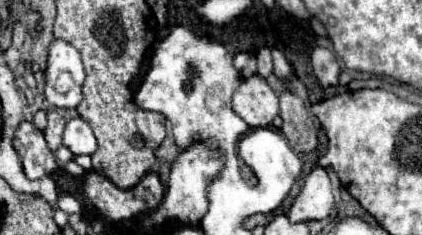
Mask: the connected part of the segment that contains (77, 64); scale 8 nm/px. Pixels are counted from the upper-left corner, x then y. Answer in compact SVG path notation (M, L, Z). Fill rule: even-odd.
M53 39L47 47L45 97L51 105L73 109L81 101L85 69L81 53L63 39Z

